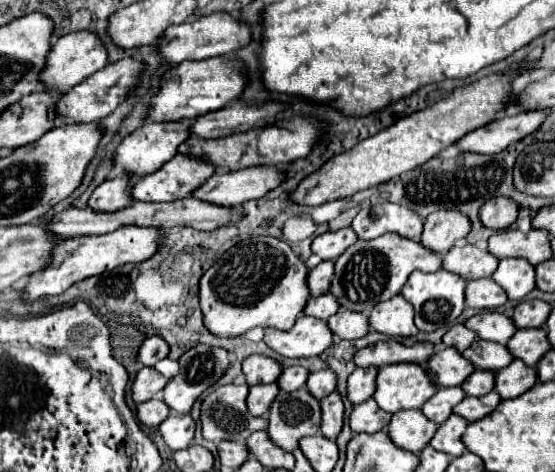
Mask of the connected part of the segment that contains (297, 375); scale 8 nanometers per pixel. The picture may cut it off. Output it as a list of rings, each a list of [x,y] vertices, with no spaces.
[[[290,366],[290,368],[284,368],[282,376],[278,378],[278,386],[286,392],[292,392],[292,390],[298,390],[306,384],[310,372],[302,366]]]

